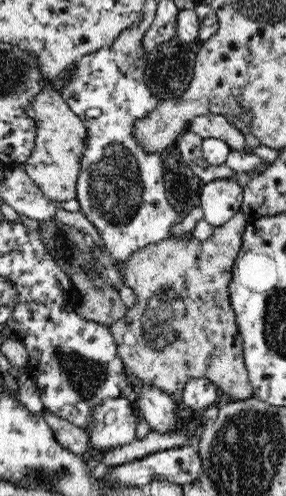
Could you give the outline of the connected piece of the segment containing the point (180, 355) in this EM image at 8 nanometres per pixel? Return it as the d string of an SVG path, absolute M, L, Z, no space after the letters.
M236 212L204 241L196 237L186 241L164 239L136 251L126 265L119 265L124 270L124 281L137 293L137 305L129 308L122 319L108 325L127 375L136 375L142 382L160 386L176 397L190 378L200 377L205 377L222 393L232 395L237 400L253 397L252 384L242 357L242 340L228 295L231 267L240 249L247 219L248 215L244 212Z

